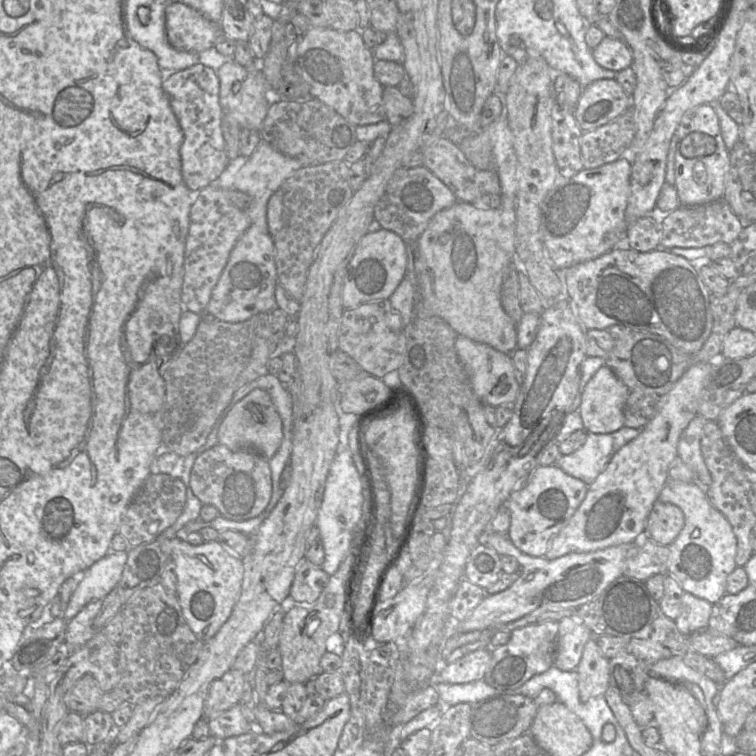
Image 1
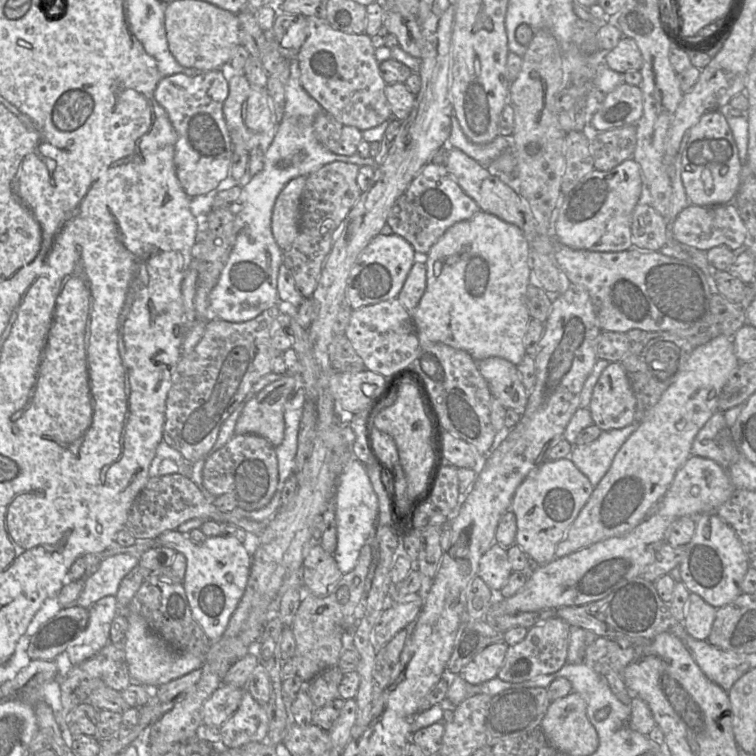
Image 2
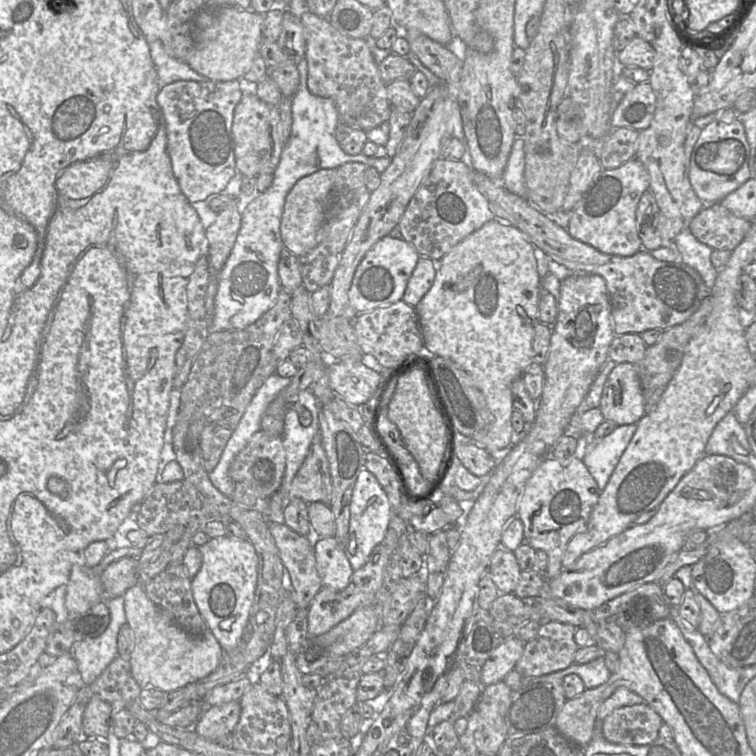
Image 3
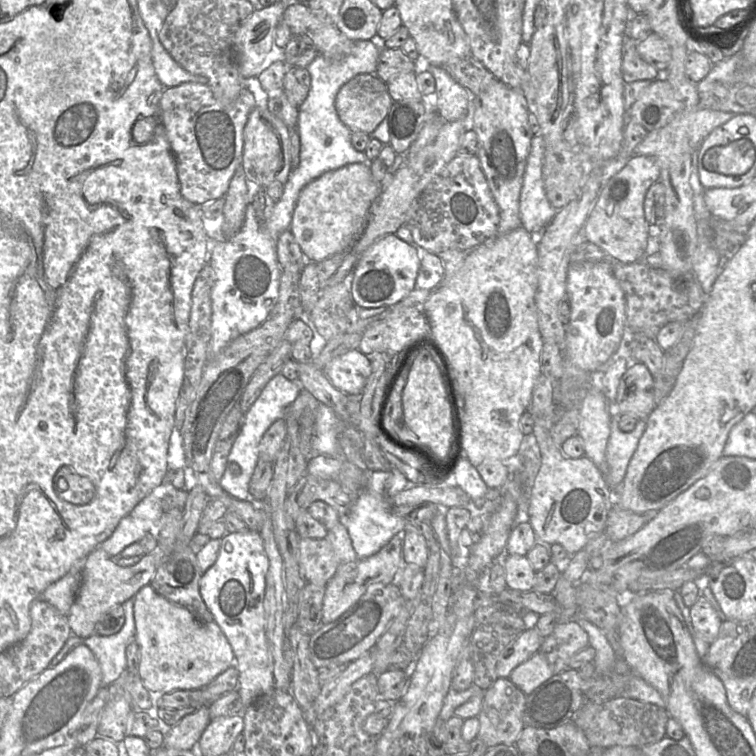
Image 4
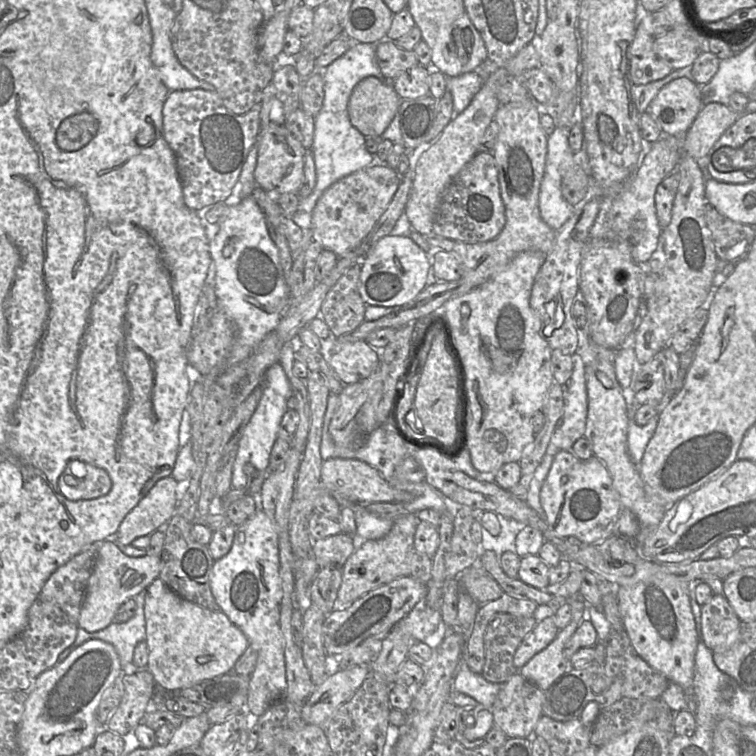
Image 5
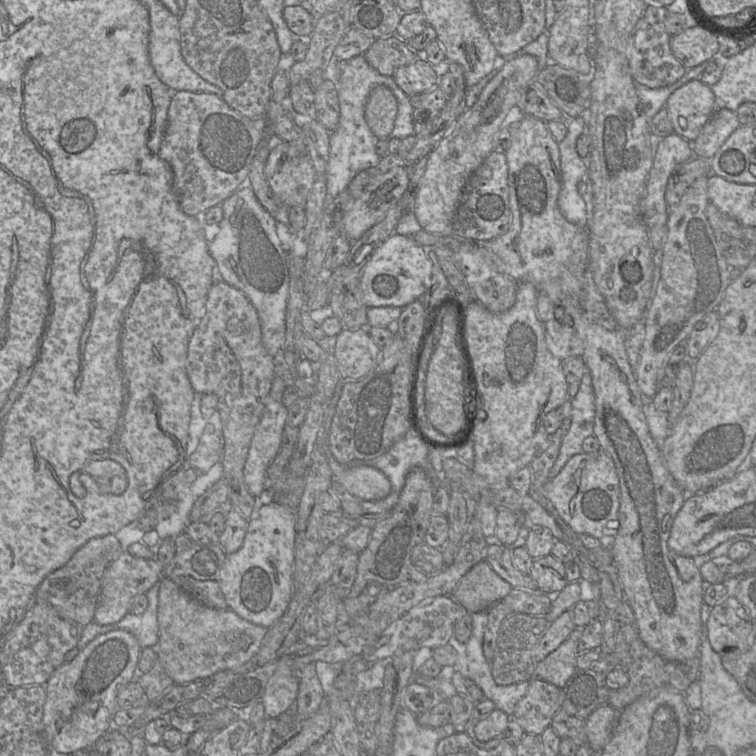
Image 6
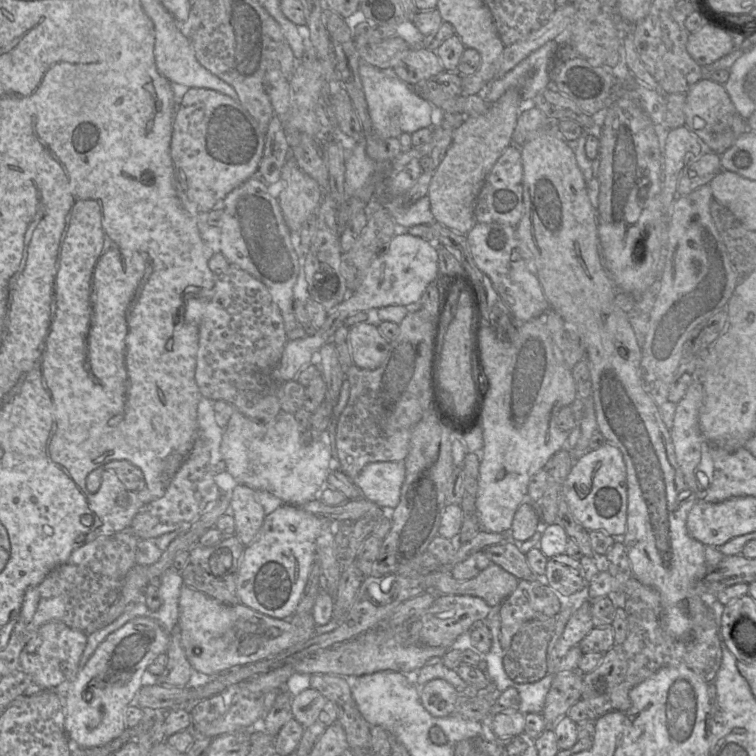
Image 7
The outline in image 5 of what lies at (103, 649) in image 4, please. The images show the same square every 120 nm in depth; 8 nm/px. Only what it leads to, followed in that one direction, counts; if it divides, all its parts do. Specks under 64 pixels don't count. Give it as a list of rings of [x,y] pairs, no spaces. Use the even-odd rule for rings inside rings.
[[[143,590],[132,598],[136,603],[136,612],[127,622],[112,622],[108,627],[97,632],[87,632],[78,628],[75,641],[59,655],[57,663],[63,662],[73,650],[86,641],[99,639],[114,646],[124,674],[124,668],[133,660],[136,645],[146,639],[145,597],[146,590]]]

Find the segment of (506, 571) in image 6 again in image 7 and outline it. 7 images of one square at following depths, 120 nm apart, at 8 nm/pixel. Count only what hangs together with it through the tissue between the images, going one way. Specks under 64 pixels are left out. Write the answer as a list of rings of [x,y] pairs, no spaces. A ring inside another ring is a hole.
[[[511,540],[489,546],[484,552],[492,563],[499,565],[519,580],[536,580],[544,577],[531,570],[526,555]]]

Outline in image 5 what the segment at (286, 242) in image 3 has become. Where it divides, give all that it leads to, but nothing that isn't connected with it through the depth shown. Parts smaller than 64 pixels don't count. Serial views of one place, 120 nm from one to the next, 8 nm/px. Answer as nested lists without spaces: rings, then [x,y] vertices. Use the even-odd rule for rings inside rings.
[[[367,166],[351,173],[329,186],[318,199],[312,212],[311,227],[319,235],[324,249],[331,250],[338,257],[359,247],[386,211],[401,183],[401,176],[390,167]]]

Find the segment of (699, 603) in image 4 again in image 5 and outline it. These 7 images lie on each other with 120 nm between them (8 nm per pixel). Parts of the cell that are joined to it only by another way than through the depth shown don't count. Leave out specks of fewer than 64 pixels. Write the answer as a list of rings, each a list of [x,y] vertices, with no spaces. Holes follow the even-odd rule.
[[[723,594],[713,595],[701,605],[701,633],[711,651],[731,646],[739,636],[741,620]]]

